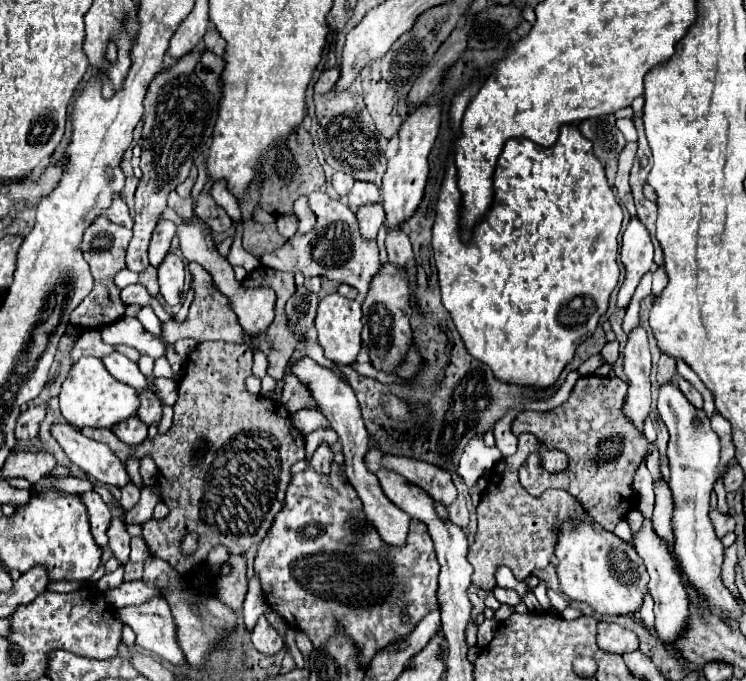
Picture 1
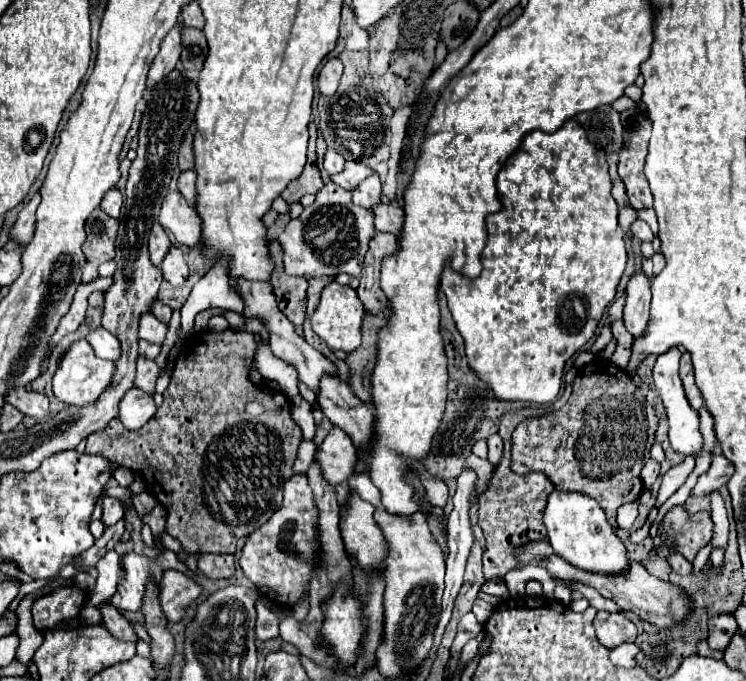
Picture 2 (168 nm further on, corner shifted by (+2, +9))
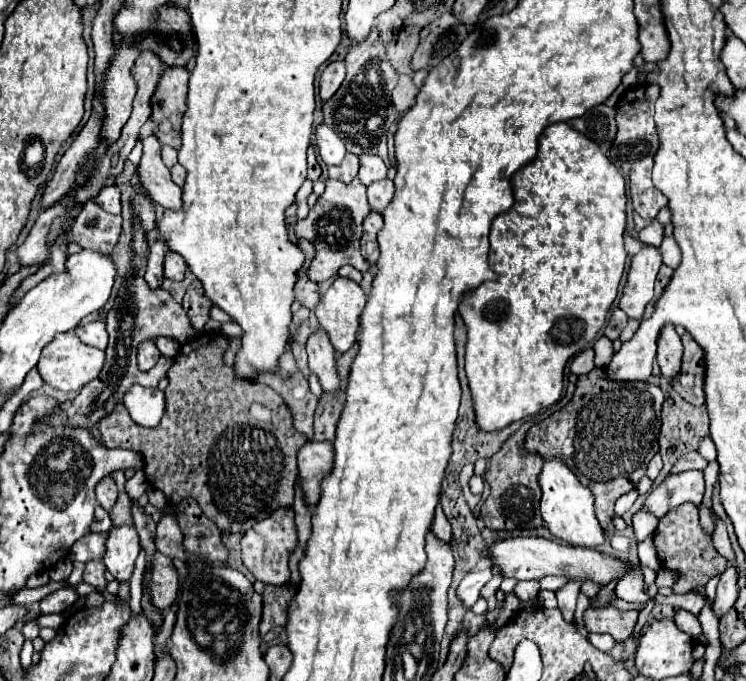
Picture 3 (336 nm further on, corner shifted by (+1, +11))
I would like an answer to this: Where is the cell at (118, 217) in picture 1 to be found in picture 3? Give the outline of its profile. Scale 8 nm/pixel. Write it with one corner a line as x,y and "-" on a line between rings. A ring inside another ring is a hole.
107,185
95,199
95,203
105,209
107,213
121,213
121,201
119,201
119,189
115,185

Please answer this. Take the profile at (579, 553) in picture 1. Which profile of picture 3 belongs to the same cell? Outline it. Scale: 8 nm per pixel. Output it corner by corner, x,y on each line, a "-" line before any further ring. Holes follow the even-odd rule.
561,457
545,459
543,469
539,473
539,485
543,491
541,497
541,517
551,531
561,541
567,541
569,545
579,547
595,547
605,541
605,531
601,529
595,509
593,509
593,495
591,491
581,485
581,481
575,477
575,473
565,465

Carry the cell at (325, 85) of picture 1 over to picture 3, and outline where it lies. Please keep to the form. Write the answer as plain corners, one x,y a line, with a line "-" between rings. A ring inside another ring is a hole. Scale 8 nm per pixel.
333,61
325,67
325,71
321,73
321,79
319,79
319,95
323,101
329,101
337,89
341,87
345,79
345,63
343,61

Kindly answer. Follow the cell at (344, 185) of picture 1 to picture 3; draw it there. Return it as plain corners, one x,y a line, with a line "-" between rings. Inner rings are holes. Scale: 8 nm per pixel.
325,123
317,125
317,129
315,129
315,147
319,151
319,157
327,165
341,163
345,157
345,145
343,145
341,137
331,127
327,127

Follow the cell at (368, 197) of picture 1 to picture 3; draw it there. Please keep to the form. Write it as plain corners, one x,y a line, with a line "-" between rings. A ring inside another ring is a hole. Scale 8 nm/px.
347,153
339,165
329,167
329,177
347,183
347,181
353,181
357,177
357,169
359,169
359,157
353,153

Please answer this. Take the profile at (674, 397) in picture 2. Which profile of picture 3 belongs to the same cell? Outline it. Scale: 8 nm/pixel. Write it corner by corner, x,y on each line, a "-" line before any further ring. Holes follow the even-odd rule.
663,325
663,329
659,331
659,343
657,343
657,361
663,377
673,379
675,373
679,373
681,357
683,357
681,337
677,335
673,325

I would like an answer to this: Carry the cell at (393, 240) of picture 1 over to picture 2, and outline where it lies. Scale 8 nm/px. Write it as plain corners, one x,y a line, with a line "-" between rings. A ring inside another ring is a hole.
380,203
378,207
374,207
374,225
378,231
386,231
392,235
402,235
402,223
404,223
404,211
400,207
392,207
392,205
384,205

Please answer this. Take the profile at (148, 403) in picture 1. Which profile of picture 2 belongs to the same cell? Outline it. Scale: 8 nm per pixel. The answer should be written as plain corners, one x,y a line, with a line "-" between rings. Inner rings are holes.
138,357
136,363
136,379
134,379
134,387
140,391
146,391
148,395
154,395
154,387
156,387
156,379
158,379
160,369
156,367
154,361
148,361
144,357

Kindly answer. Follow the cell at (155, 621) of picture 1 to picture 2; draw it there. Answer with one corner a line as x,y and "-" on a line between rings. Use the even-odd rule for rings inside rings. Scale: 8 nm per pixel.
170,549
158,551
158,557
146,557
138,553
128,553
122,557
124,579
118,585
116,595
108,601
112,607
128,611
128,613
142,613
142,603
146,595
146,585
156,583
160,591
160,579
166,569
176,569
192,579
196,579
199,572
193,572
183,562
176,559
176,553

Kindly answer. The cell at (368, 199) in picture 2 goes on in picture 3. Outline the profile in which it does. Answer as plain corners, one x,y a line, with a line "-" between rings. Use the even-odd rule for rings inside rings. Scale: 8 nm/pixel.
361,153
359,163
359,179
363,185
371,185
371,181
381,181
387,177
387,165
381,157
375,157
373,153

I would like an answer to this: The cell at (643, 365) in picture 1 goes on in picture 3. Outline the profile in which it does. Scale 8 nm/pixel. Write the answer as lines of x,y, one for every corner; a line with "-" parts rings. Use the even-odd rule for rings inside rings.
645,245
631,261
627,285
623,287
621,297
621,309
631,319
641,319
645,305
653,299
653,283
659,273
659,267
663,265
659,247

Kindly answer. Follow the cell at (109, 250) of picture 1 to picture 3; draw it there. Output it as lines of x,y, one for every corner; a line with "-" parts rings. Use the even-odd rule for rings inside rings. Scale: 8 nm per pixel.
87,201
71,227
71,241
79,247
111,253
121,233
121,215
105,213
95,201

